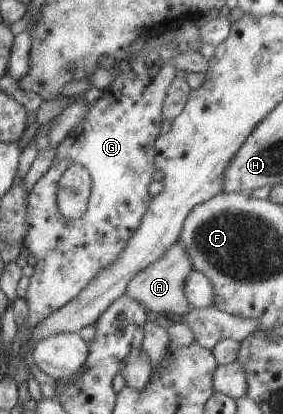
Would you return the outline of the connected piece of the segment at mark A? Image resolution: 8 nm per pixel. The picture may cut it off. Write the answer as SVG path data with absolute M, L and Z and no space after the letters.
M175 241L159 260L155 260L145 270L133 275L133 278L125 286L124 295L129 296L129 300L137 300L137 304L143 306L146 311L181 316L189 308L192 308L189 302L185 300L185 293L183 292L184 282L191 270L193 270L191 260L189 260L185 248L181 246L181 242Z

